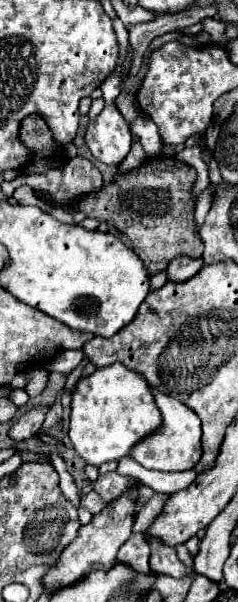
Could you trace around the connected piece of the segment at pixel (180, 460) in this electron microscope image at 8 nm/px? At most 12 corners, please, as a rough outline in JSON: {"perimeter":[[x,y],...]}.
{"perimeter":[[153,394],[161,430],[133,448],[149,470],[191,470],[201,420],[183,402]]}

